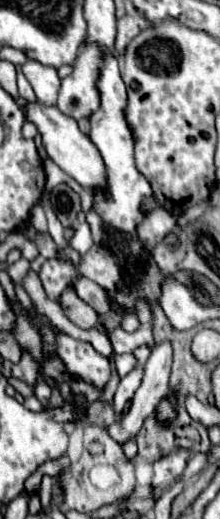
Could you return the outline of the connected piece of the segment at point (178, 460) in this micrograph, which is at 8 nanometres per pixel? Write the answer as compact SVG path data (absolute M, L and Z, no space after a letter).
M179 448L177 452L173 452L169 456L163 456L161 460L157 460L153 464L155 474L153 474L153 482L151 484L155 486L155 490L159 490L159 494L167 486L171 486L171 482L175 482L175 478L181 476L181 472L187 466L187 460L189 460L189 452L185 448Z

